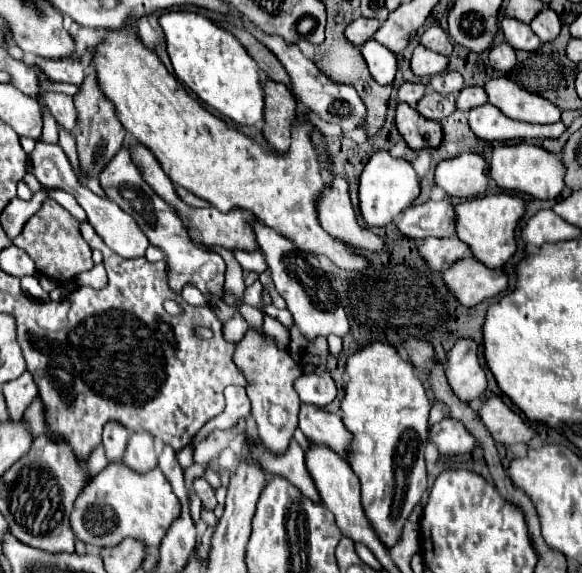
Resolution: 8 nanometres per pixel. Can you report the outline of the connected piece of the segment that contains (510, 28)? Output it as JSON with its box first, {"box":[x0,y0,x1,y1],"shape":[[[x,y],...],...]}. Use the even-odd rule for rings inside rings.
{"box":[499,17,541,51],"shape":[[[503,17],[499,23],[503,35],[507,37],[509,45],[515,49],[523,49],[523,51],[537,51],[541,45],[541,39],[531,31],[531,27],[527,23],[521,23],[513,17]]]}

